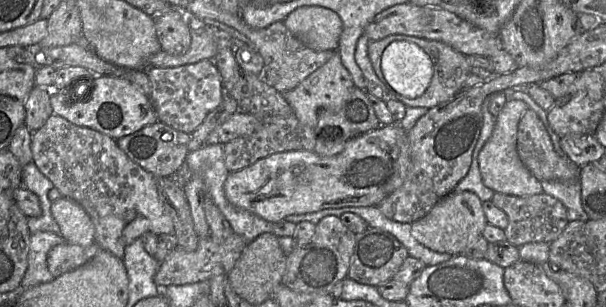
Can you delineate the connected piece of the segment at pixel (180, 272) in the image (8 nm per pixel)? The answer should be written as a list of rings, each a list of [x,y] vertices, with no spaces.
[[[232,233],[218,243],[211,236],[199,238],[198,247],[192,252],[186,252],[178,246],[159,264],[154,282],[158,287],[167,287],[209,281],[215,276],[228,274],[234,268],[246,244],[241,236]]]

